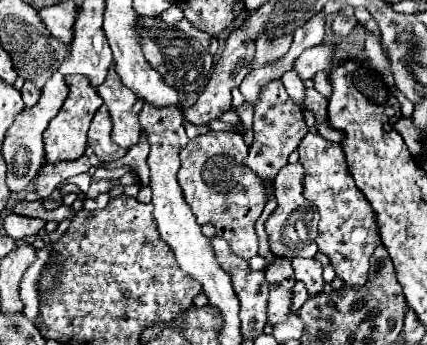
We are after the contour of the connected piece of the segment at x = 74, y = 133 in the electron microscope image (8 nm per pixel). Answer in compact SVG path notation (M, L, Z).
M71 75L71 77L67 77L67 83L69 83L69 95L67 95L63 107L59 109L59 113L49 121L49 127L43 133L45 151L47 151L45 163L79 159L85 153L85 147L87 147L87 131L89 131L89 123L93 119L93 113L103 105L103 99L89 85L87 77Z

